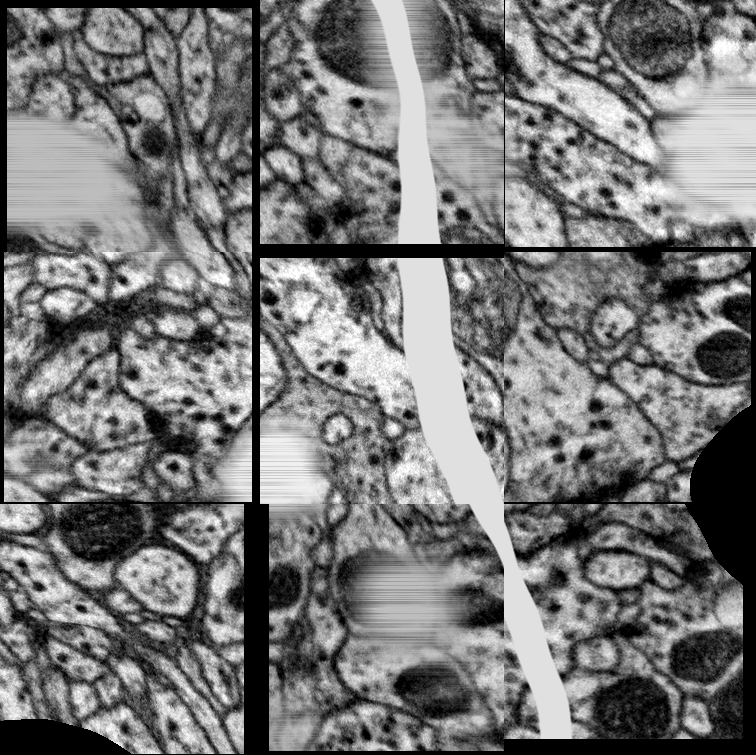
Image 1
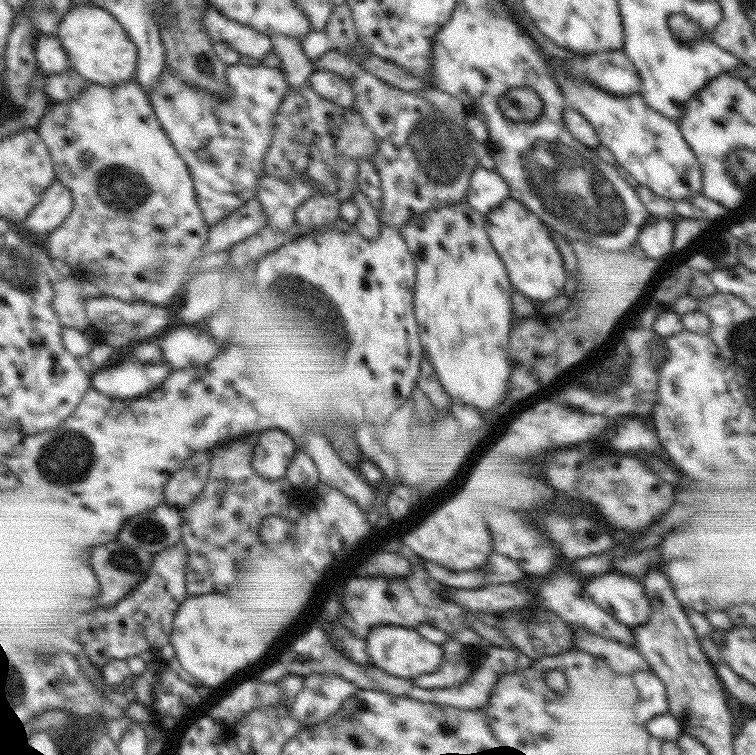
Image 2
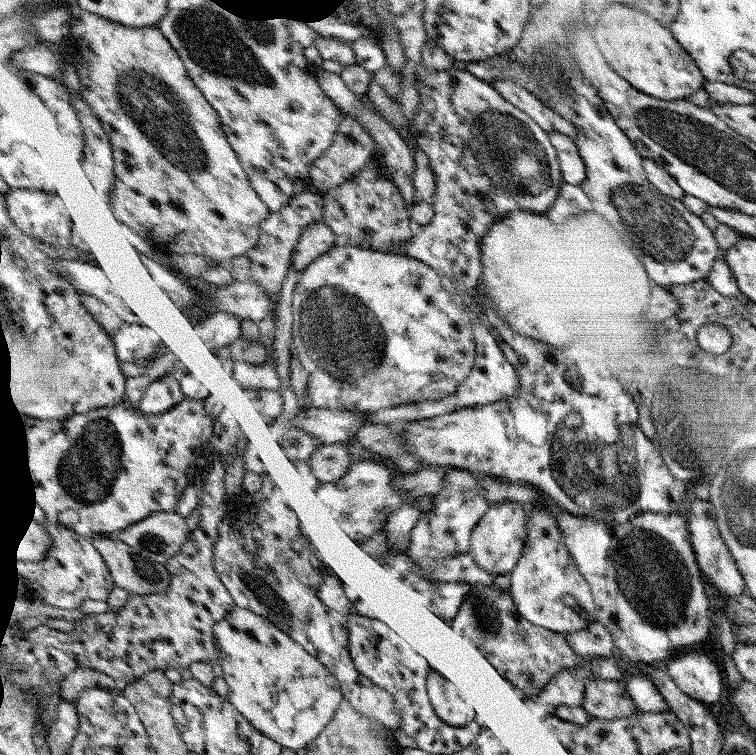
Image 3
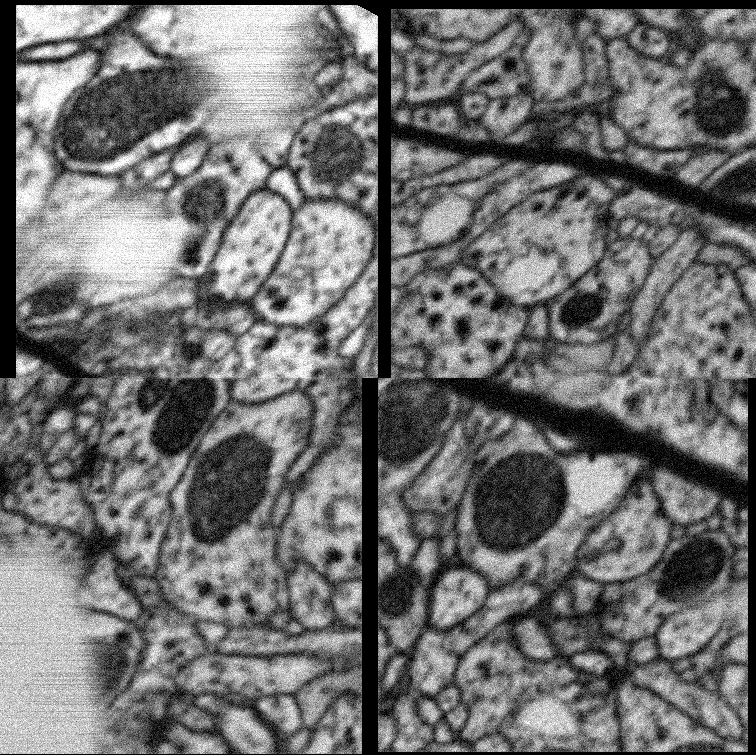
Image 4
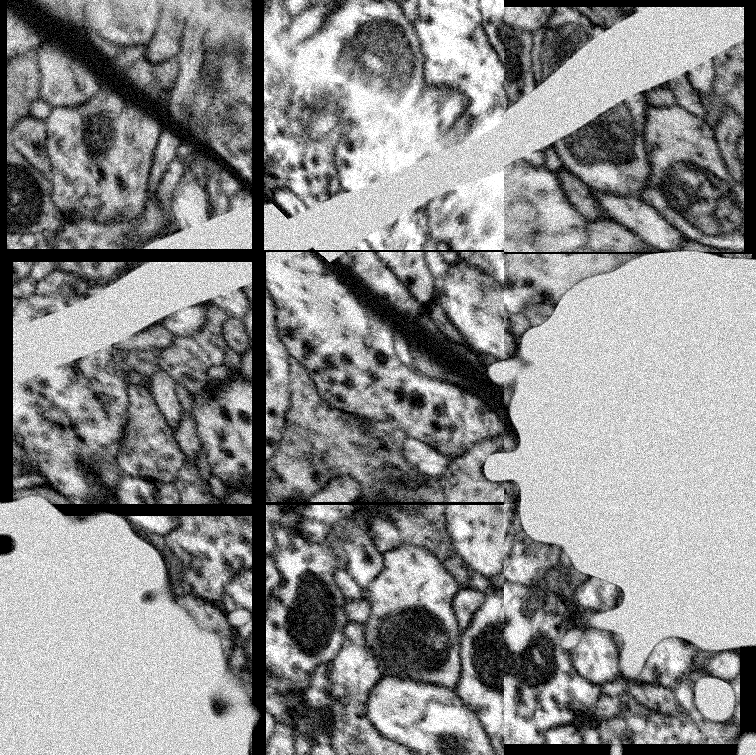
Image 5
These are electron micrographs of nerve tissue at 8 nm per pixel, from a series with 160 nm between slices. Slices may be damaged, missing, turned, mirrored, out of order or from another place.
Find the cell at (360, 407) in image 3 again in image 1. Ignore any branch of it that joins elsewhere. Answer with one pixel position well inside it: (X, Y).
(331, 327)

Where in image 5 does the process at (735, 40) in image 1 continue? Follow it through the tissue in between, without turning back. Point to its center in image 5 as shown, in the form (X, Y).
(678, 140)

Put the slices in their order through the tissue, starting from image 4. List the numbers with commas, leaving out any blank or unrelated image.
4, 3, 2, 5, 1

